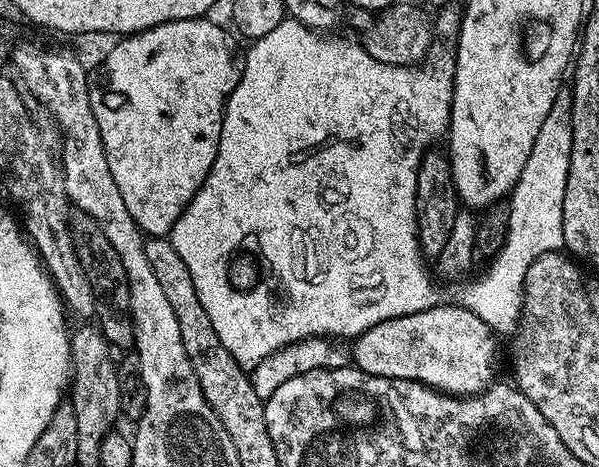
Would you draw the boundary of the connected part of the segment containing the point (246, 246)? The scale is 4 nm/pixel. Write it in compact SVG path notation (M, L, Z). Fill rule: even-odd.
M288 16L285 17L282 24L278 24L278 28L274 28L274 32L269 32L267 36L255 39L249 45L252 46L249 50L247 47L246 53L242 58L244 71L234 88L232 96L228 98L228 102L224 106L222 132L218 140L218 152L214 156L214 164L210 168L210 172L206 176L202 188L190 200L187 208L180 213L180 218L174 224L170 235L174 248L178 252L178 256L182 256L182 261L186 263L186 268L190 268L192 279L194 280L194 288L198 292L198 300L202 300L202 308L206 308L206 316L210 316L210 324L214 324L214 332L218 332L218 340L222 340L222 344L226 344L226 352L230 352L230 356L234 356L234 360L240 362L241 368L249 372L252 371L254 366L261 364L262 360L266 359L266 356L278 352L279 349L286 348L292 342L306 340L307 338L323 338L325 336L332 340L342 340L340 338L352 340L355 339L357 334L374 328L374 324L382 324L386 320L394 320L398 316L410 316L414 312L429 310L430 308L441 305L442 302L439 288L428 279L428 270L424 267L426 265L426 259L420 253L420 241L416 235L416 185L418 184L418 168L420 167L420 161L422 160L424 151L435 147L439 143L436 141L439 138L441 141L448 133L448 121L452 115L453 63L449 59L447 62L446 59L440 58L437 62L429 61L427 64L417 64L414 66L382 64L381 62L376 62L374 56L370 56L365 52L363 45L356 43L355 46L352 42L339 42L336 38L328 37L332 36L321 37L317 31L311 30L303 22L297 22L295 18Z

